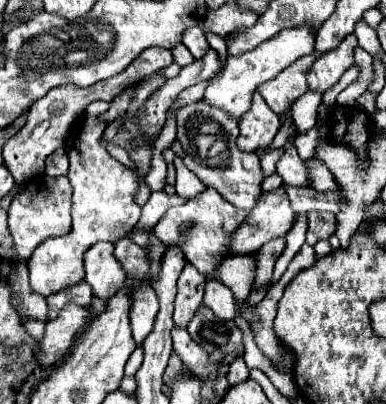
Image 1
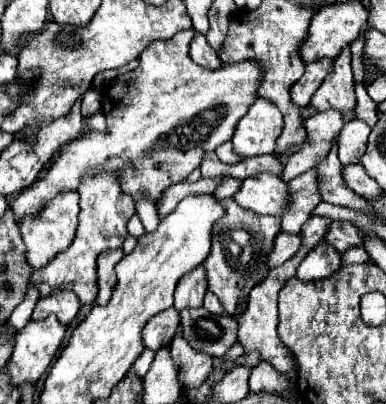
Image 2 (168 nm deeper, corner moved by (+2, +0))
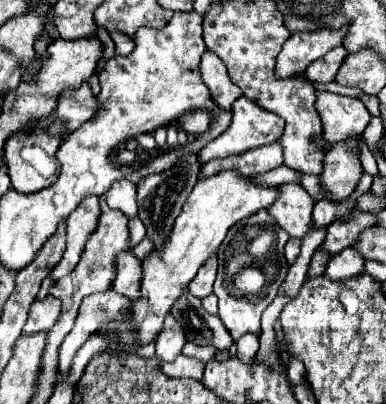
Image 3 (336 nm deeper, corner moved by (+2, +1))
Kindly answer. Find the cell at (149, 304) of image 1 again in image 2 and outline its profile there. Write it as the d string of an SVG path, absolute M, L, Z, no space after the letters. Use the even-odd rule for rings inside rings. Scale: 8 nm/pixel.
M173 307L165 309L165 311L157 313L157 315L153 315L145 323L145 327L141 331L141 337L143 337L145 347L157 351L163 345L163 341L171 343L171 339L175 337L177 323L179 323L179 313Z

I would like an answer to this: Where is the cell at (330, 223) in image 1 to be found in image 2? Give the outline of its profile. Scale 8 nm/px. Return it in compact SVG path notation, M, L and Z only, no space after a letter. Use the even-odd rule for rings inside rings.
M331 221L325 233L325 243L333 245L339 253L343 253L343 249L349 249L351 245L363 245L359 229L349 221Z

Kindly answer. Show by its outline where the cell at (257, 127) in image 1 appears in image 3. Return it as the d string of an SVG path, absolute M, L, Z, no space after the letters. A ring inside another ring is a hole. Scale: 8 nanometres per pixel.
M239 96L239 100L235 100L235 104L233 104L233 122L231 122L231 126L217 140L207 144L199 152L199 156L203 156L203 162L207 162L215 156L241 154L241 152L247 152L247 150L263 146L263 144L273 144L273 142L279 140L279 136L283 136L283 128L285 128L283 118L275 116L273 112L267 112L265 108L261 108L255 102L247 100L245 96Z

